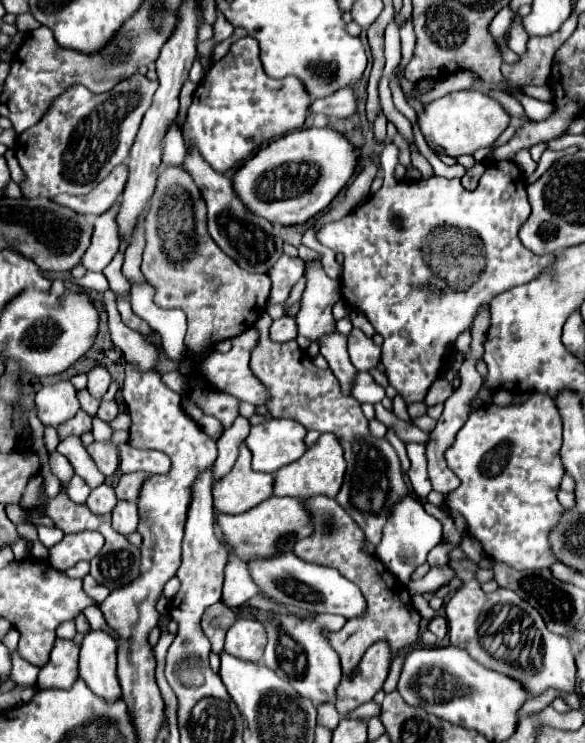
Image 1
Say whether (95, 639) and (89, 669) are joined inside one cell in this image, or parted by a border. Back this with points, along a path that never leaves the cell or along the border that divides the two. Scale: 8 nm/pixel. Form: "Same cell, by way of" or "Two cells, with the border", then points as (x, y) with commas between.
Same cell, by way of (90, 654)

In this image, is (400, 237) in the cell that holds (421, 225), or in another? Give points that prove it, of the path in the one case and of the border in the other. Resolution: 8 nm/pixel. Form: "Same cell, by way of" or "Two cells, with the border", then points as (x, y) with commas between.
Same cell, by way of (410, 235)

